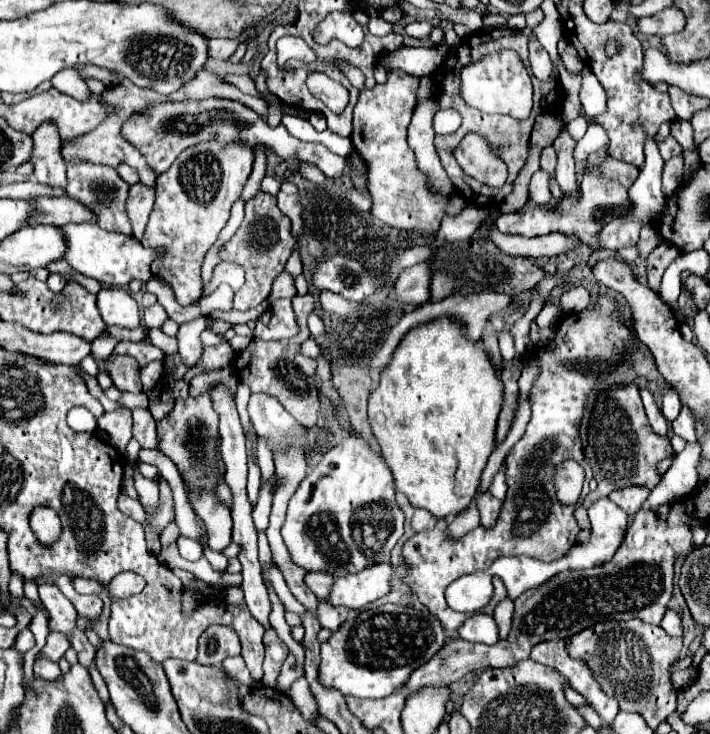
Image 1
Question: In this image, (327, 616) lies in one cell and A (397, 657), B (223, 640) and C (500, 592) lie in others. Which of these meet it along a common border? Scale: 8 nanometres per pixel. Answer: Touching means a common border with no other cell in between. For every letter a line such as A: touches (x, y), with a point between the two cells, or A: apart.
A: touches (341, 624)
B: apart
C: apart

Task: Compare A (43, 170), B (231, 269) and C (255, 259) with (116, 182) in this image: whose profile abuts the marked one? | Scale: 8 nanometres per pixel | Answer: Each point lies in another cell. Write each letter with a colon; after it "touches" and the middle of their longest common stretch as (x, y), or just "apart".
A: touches (66, 176)
B: apart
C: apart

